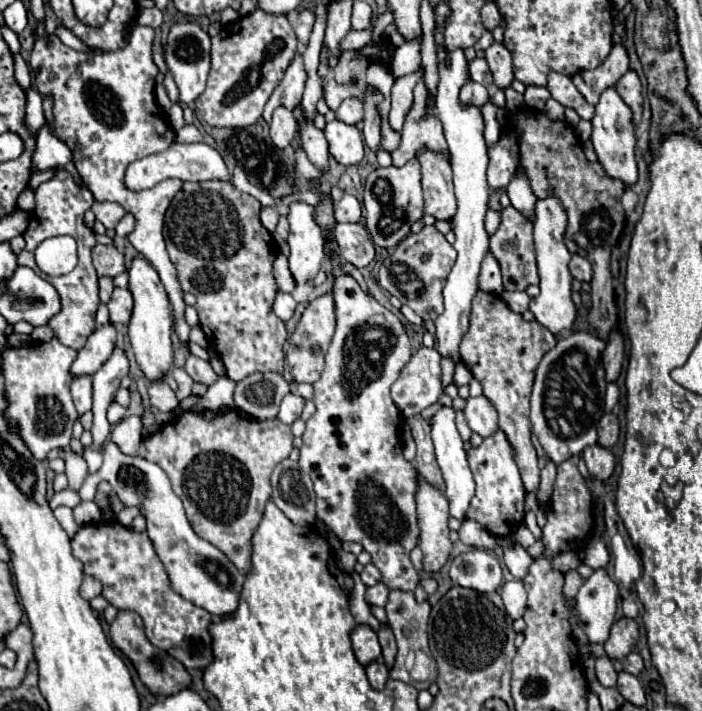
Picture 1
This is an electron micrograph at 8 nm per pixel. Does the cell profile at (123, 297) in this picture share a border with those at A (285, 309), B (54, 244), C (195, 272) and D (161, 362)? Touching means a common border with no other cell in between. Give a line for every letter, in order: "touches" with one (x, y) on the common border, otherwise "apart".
A: apart
B: apart
C: apart
D: touches (133, 305)

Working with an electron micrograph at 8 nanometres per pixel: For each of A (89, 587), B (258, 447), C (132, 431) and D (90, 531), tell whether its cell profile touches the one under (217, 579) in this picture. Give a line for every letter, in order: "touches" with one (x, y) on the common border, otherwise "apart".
A: apart
B: touches (186, 515)
C: touches (120, 448)
D: touches (170, 579)

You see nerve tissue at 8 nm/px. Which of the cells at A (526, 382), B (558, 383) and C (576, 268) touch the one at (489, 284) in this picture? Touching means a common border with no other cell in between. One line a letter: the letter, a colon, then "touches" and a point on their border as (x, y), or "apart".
A: touches (489, 292)
B: apart
C: apart

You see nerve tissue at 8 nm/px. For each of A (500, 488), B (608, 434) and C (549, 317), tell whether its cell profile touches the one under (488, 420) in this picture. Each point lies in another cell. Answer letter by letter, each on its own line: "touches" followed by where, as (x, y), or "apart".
A: touches (490, 433)
B: apart
C: apart

